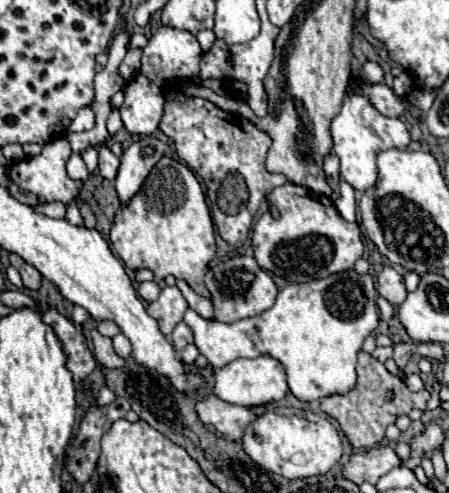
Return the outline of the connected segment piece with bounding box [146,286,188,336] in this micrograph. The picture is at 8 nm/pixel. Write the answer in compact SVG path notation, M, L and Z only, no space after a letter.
M166 286L160 292L158 300L154 300L146 306L146 312L158 322L158 328L164 336L172 334L174 326L182 320L186 310L188 310L188 304L176 286L172 286L172 288Z

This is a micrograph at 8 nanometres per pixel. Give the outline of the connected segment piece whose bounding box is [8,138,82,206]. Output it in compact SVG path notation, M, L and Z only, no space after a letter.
M58 138L54 142L50 142L50 156L48 156L48 144L44 144L42 152L36 156L28 156L24 160L20 160L20 164L10 164L8 166L8 174L12 178L14 184L20 186L20 190L36 194L40 204L48 204L48 202L62 202L62 204L70 204L72 200L78 198L80 190L82 190L82 180L72 180L68 178L66 172L66 162L70 158L72 150L66 138Z

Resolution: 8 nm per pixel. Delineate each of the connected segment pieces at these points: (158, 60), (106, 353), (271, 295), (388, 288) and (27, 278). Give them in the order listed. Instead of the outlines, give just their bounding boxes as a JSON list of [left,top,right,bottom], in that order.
[[142,26,202,86],[90,328,126,368],[204,256,278,322],[376,266,408,306],[10,254,42,290]]

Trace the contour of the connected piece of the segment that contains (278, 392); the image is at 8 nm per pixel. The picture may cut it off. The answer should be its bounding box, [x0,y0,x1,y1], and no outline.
[210,356,288,408]

